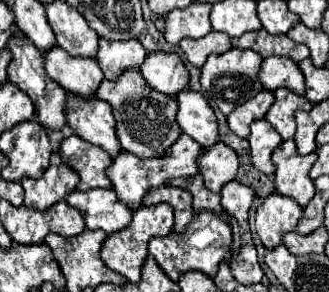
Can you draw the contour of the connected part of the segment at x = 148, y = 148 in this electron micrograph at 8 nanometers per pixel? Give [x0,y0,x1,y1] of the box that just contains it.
[98,71,180,159]

